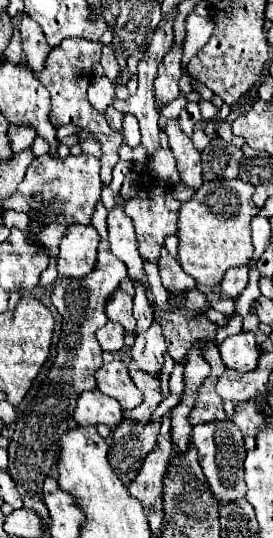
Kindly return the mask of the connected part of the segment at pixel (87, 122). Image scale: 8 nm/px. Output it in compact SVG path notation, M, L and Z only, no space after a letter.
M65 38L59 46L55 46L49 52L49 56L45 60L45 68L41 72L35 72L35 78L51 94L49 120L55 128L65 126L65 124L73 124L73 126L79 126L79 128L95 132L95 134L107 134L107 136L117 134L107 124L105 116L101 112L97 112L87 100L87 88L93 80L91 70L93 70L93 64L97 64L101 58L101 48L103 48L103 44L99 40L93 42L93 40L85 40L85 38Z

